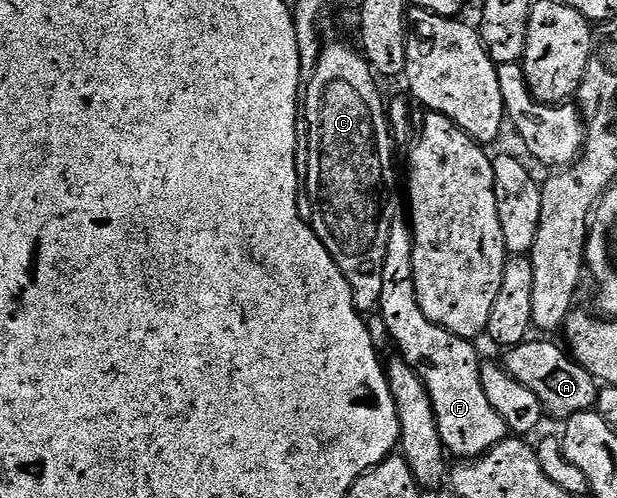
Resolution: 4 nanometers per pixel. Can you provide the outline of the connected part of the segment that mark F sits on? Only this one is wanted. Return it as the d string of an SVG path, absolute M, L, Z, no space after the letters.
M396 216L390 225L388 252L384 256L384 280L380 288L378 310L382 314L382 322L388 333L394 337L398 345L397 353L413 370L422 377L423 384L428 388L428 396L432 400L432 408L436 412L436 424L442 437L442 445L458 460L477 460L501 442L506 441L508 431L504 420L488 404L488 396L484 396L482 387L482 366L478 362L478 354L474 351L475 343L469 338L461 338L438 326L420 308L416 300L416 280L412 272L412 252L414 251L414 233L410 230L409 221L405 217Z

